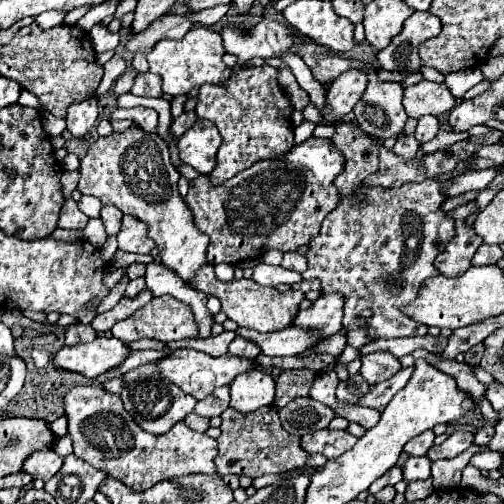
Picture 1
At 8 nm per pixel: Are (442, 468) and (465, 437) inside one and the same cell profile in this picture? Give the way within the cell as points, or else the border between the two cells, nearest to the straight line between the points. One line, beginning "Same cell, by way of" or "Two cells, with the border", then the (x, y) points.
Two cells, with the border (432, 462), (436, 461), (437, 459), (450, 459), (453, 457), (457, 457), (457, 455), (460, 455), (469, 447), (471, 447), (471, 445), (474, 444)

